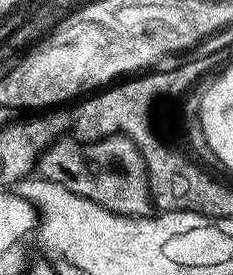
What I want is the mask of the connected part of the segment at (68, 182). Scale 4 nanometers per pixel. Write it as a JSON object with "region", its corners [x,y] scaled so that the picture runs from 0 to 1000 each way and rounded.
{"region":[[[283,491],[189,545],[159,625],[258,680],[292,680],[361,724],[395,724],[536,789],[635,789],[652,775],[644,604],[571,502],[536,491],[442,498],[382,520]]]}

